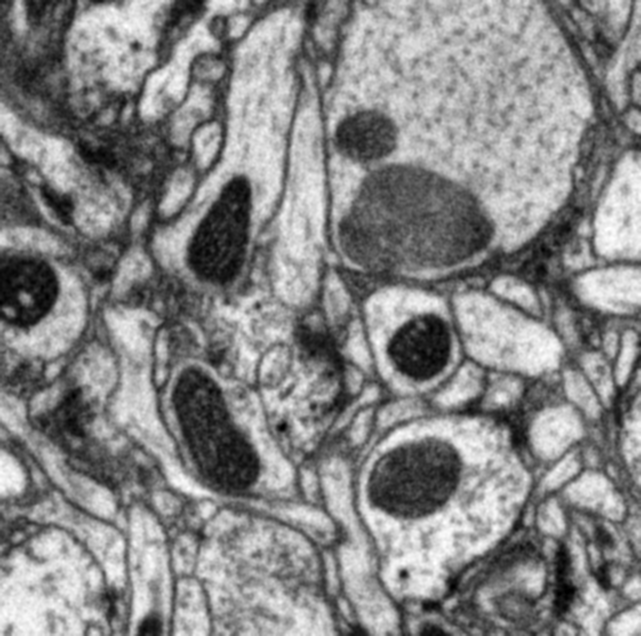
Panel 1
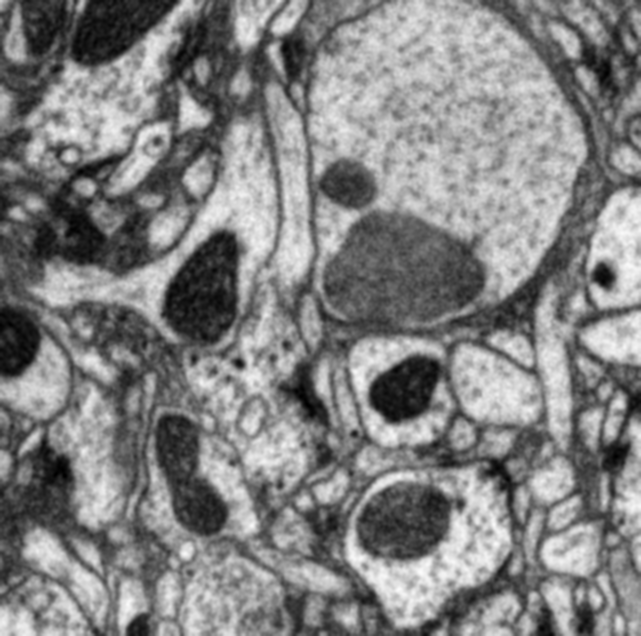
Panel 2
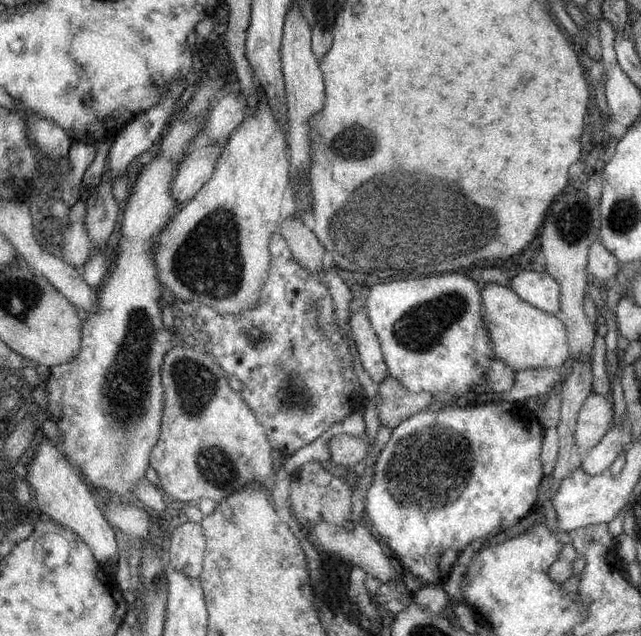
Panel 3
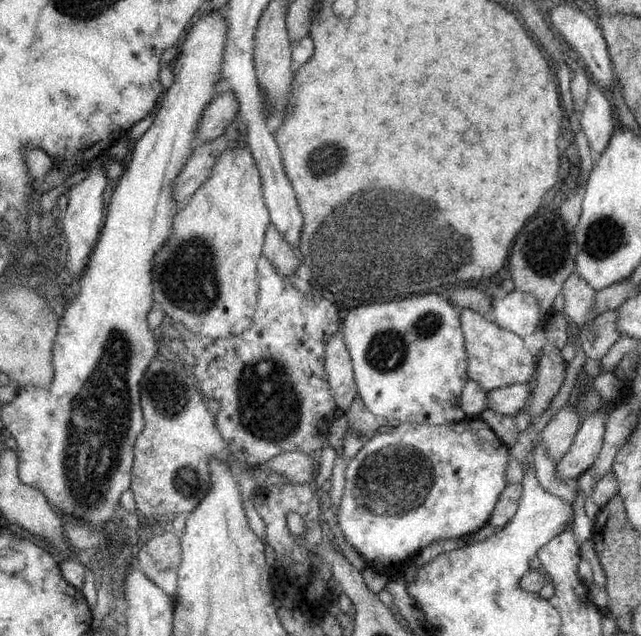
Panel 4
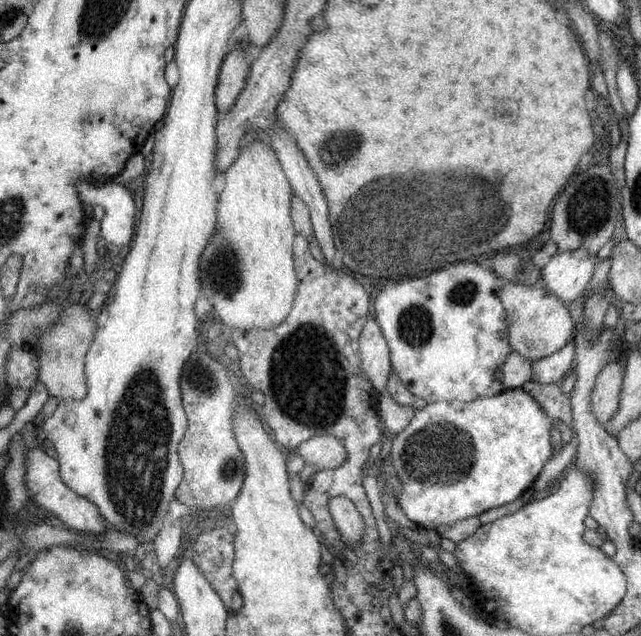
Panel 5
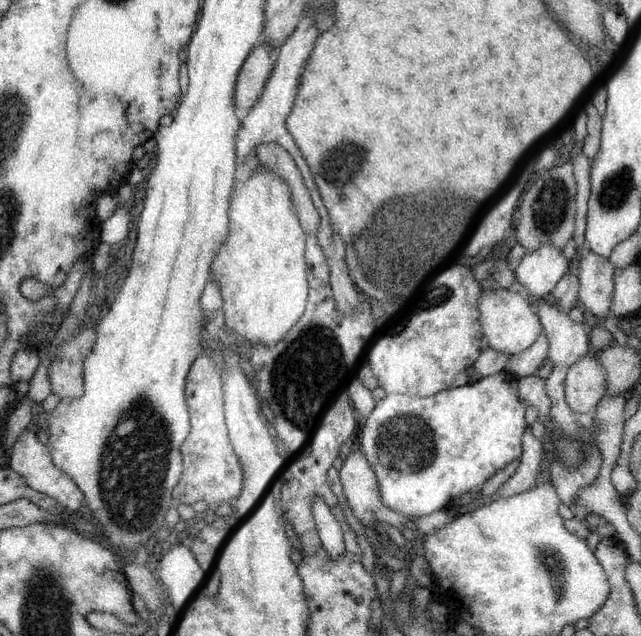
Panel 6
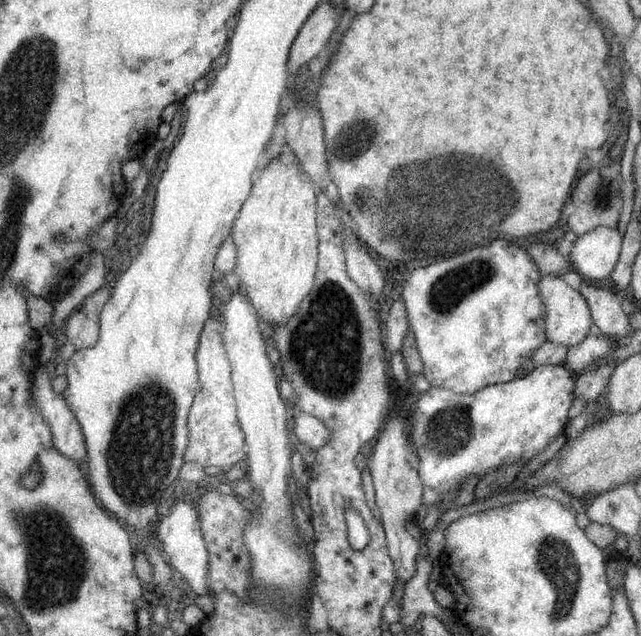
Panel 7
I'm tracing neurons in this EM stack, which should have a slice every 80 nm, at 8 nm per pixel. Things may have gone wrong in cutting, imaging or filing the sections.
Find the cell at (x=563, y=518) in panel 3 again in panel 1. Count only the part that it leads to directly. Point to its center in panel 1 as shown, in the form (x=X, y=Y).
(x=591, y=491)

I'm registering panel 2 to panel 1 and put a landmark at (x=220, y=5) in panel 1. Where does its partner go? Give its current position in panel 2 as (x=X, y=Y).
(x=206, y=56)

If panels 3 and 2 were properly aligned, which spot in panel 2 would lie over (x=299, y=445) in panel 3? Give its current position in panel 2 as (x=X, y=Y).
(x=274, y=491)

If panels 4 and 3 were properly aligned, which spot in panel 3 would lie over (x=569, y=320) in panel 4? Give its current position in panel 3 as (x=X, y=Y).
(x=601, y=293)

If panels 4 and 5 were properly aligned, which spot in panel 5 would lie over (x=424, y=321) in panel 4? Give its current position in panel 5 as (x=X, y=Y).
(x=455, y=296)

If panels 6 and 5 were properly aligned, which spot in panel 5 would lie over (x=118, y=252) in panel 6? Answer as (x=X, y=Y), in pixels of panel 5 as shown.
(x=119, y=252)

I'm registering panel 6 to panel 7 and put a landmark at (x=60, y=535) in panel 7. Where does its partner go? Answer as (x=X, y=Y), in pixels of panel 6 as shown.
(x=51, y=565)

